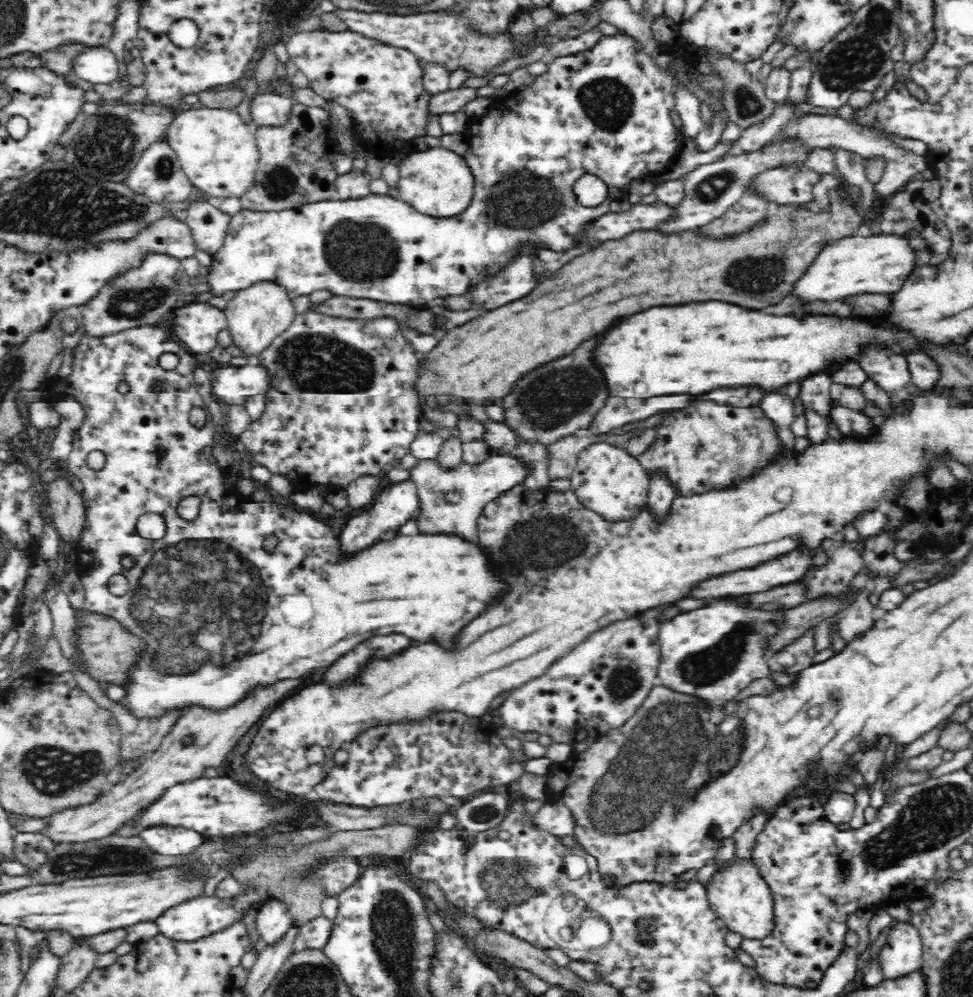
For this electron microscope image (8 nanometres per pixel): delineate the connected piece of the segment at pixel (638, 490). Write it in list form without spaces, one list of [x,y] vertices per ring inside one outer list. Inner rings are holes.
[[[608,442],[586,444],[578,452],[576,467],[570,475],[571,488],[585,506],[603,514],[610,520],[630,519],[647,502],[648,473],[641,460],[628,453],[625,446],[614,446]]]

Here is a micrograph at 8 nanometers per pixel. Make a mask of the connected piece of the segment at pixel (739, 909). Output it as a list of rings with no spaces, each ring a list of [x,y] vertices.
[[[735,859],[730,868],[726,868],[720,874],[715,874],[707,886],[709,888],[710,906],[712,906],[718,918],[721,918],[726,923],[730,932],[737,932],[746,940],[756,941],[762,941],[764,940],[763,938],[768,938],[773,934],[776,926],[774,895],[770,886],[762,877],[760,870],[751,860]]]

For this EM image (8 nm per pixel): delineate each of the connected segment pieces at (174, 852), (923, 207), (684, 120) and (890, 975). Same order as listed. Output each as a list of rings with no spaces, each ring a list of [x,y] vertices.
[[[144,826],[139,834],[146,847],[156,854],[187,858],[205,842],[204,836],[178,826]]]
[[[937,177],[932,179],[914,178],[892,195],[892,200],[886,205],[886,212],[882,212],[879,220],[881,232],[906,238],[914,256],[920,262],[926,262],[932,266],[944,262],[950,256],[952,248],[951,230],[940,217],[934,214],[932,208],[933,199],[937,199],[940,194],[941,184]]]
[[[680,87],[677,90],[676,103],[677,121],[681,126],[685,138],[694,138],[701,134],[706,128],[702,120],[702,108],[700,108],[700,99],[690,92],[686,87]]]
[[[898,922],[887,939],[877,961],[886,979],[892,980],[921,968],[924,942],[915,926],[910,922]]]

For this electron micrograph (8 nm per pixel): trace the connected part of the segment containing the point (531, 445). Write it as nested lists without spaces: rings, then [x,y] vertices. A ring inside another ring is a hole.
[[[490,420],[485,426],[488,431],[487,443],[492,454],[518,460],[525,468],[523,483],[528,488],[548,486],[552,462],[550,444],[526,440],[514,428],[504,423]]]

